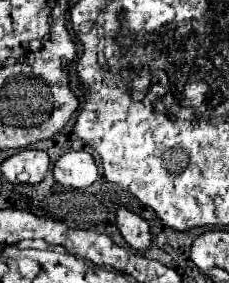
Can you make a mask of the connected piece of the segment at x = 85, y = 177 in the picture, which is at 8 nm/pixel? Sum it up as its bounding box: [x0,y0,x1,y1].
[53,151,99,189]

